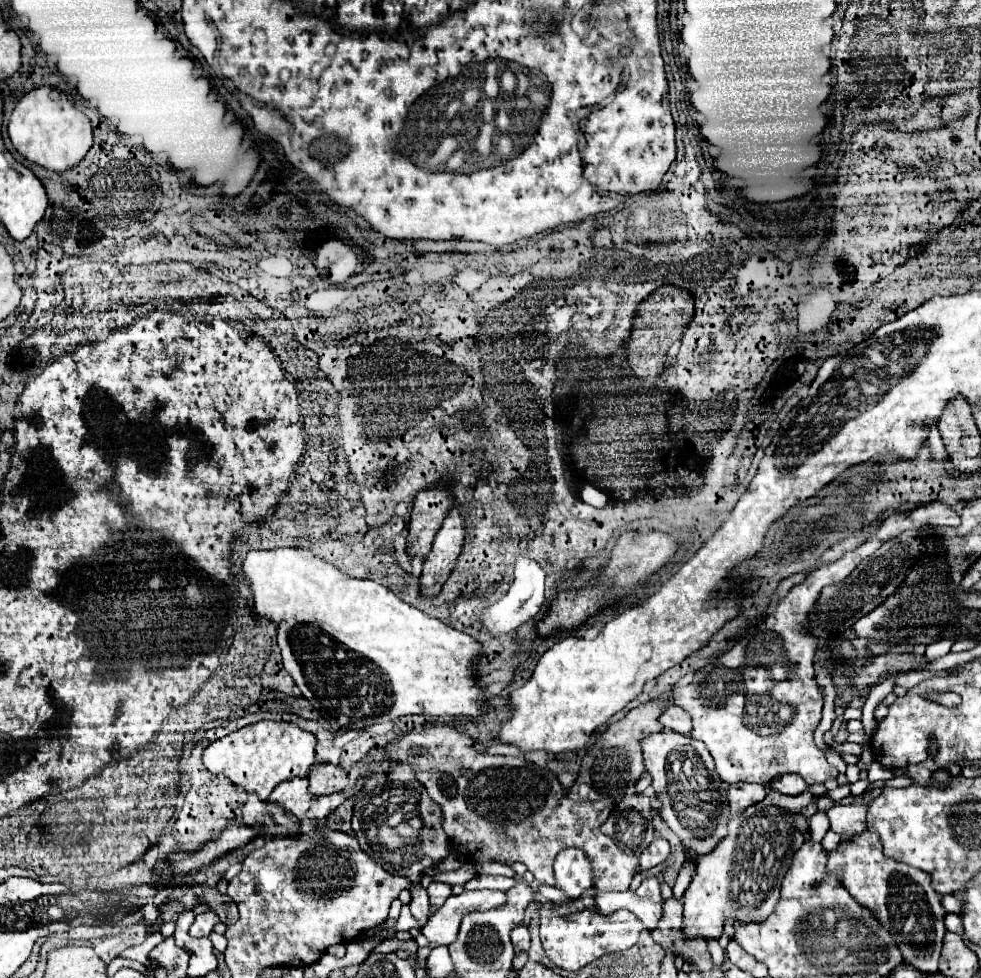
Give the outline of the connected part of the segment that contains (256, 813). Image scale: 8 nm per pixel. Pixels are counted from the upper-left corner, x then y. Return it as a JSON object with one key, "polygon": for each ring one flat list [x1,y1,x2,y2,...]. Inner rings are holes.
{"polygon":[[248,794,246,802,240,806,244,824,254,824,260,822,264,824,262,834,300,834,298,828,298,818,294,814,286,814,282,806,264,802,256,794]]}

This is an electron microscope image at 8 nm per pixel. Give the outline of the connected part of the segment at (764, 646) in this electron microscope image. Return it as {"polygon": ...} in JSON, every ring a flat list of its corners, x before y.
{"polygon":[[944,502,916,506,910,514,890,516,862,546,844,554,838,562,810,572,802,584,792,586,788,596,772,614,752,626,730,650,700,668,692,684,674,686,674,702,692,718,690,738,706,744,722,782,758,782,766,786,778,774,792,772,800,774,808,784,824,784,838,776,838,770,828,764,824,752,812,738,820,722,824,698,812,668,816,638,808,630,810,612,814,610,824,586,844,580,886,540,896,538,908,528,920,528,926,524,956,528,960,524,960,516]]}

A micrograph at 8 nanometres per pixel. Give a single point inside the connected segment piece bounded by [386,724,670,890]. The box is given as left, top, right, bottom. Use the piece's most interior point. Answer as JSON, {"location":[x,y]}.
{"location":[505,809]}

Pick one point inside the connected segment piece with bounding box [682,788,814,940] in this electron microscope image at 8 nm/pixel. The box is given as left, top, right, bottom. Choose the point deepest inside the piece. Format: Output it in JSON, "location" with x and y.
{"location":[741,878]}

